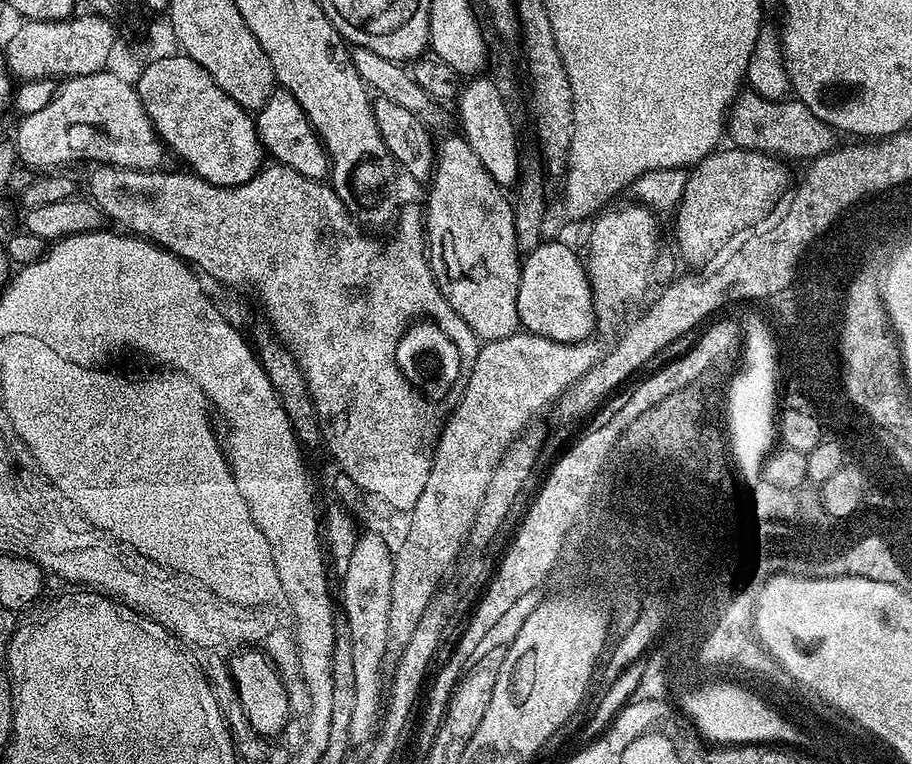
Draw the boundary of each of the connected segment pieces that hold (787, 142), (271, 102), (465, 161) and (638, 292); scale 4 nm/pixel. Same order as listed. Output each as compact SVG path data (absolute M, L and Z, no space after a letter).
M751 90L741 91L733 102L732 111L728 113L726 121L726 136L737 148L769 153L785 161L811 162L816 157L832 151L838 144L838 136L834 129L819 120L800 100L767 100Z
M277 87L270 94L264 107L255 113L254 119L263 151L275 163L290 166L298 170L298 174L306 174L306 178L324 180L329 175L328 151L325 150L318 133L312 129L312 123L306 118L302 106L298 106L294 94Z
M460 134L435 145L435 167L428 186L428 201L422 204L424 239L442 298L481 341L516 335L522 253L515 240L513 201L504 197L505 189L487 173Z
M629 203L609 207L591 221L586 267L592 284L592 302L600 314L616 312L623 304L636 304L647 294L648 280L653 279L653 264L662 248L657 213L645 204Z

